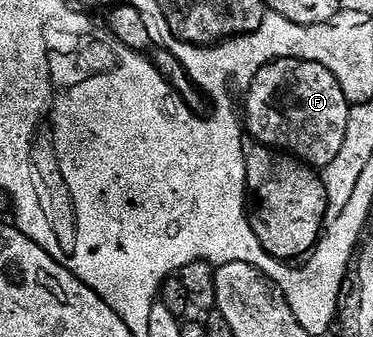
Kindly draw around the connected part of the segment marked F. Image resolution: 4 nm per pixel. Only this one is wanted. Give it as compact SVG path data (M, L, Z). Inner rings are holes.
M284 57L281 61L262 67L262 71L254 75L251 85L247 86L246 93L248 98L242 101L242 117L246 122L247 136L253 142L287 153L317 171L323 171L338 156L338 150L346 140L346 119L350 119L350 103L338 79L334 79L326 67L313 61Z

